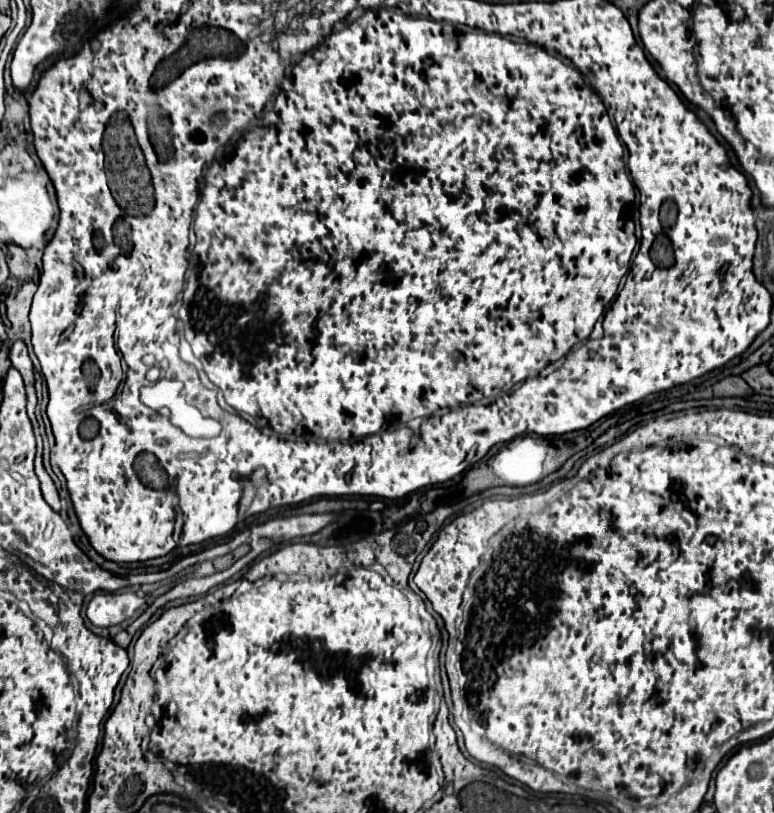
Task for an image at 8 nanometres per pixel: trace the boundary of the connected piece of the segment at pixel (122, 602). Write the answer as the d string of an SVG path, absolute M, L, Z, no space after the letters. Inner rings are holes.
M134 591L96 593L88 603L86 615L96 627L112 627L130 619L140 605L142 599Z

